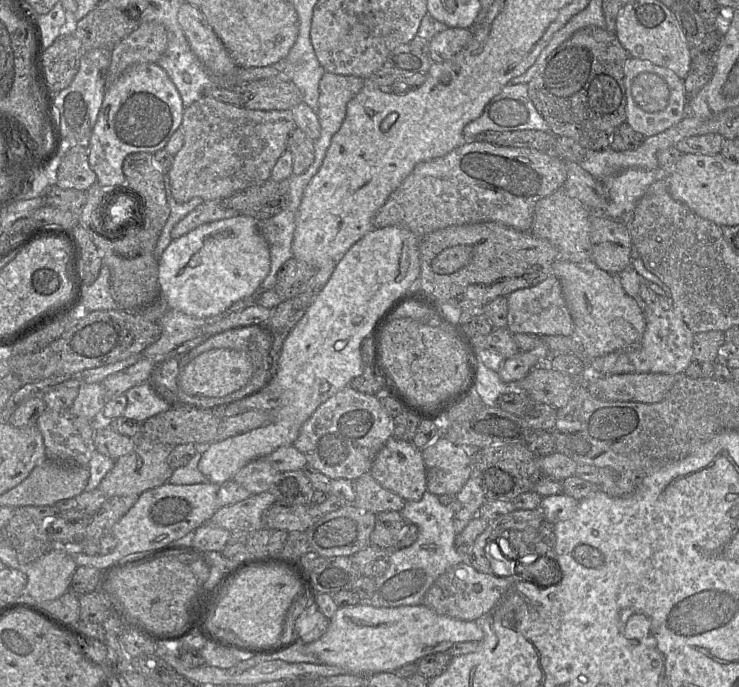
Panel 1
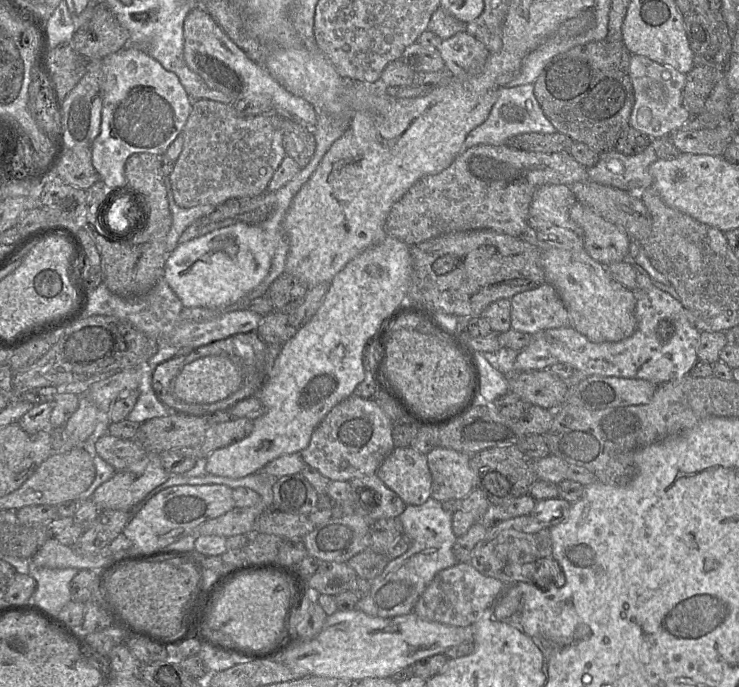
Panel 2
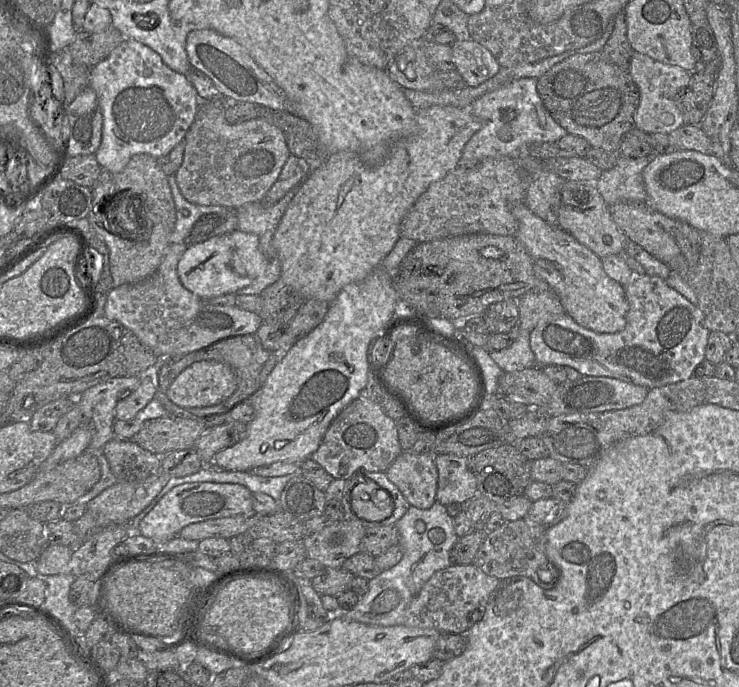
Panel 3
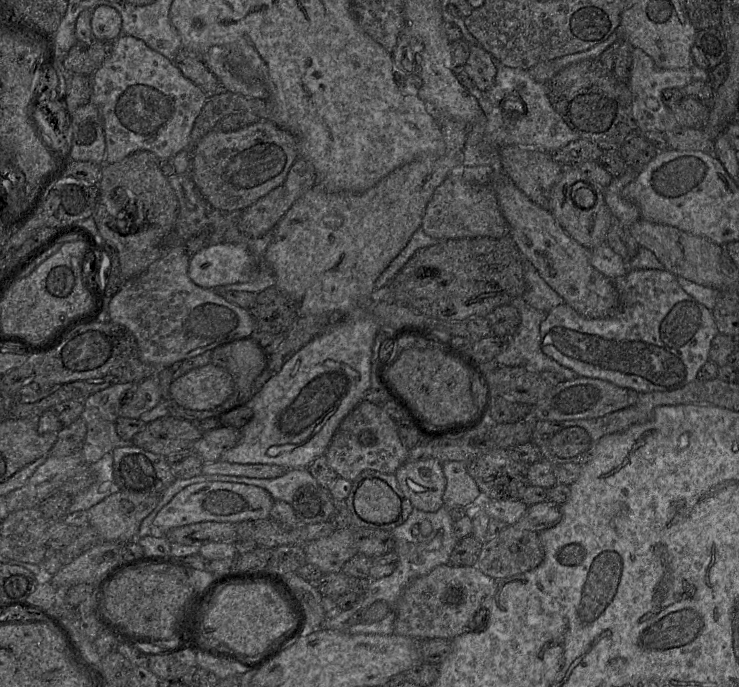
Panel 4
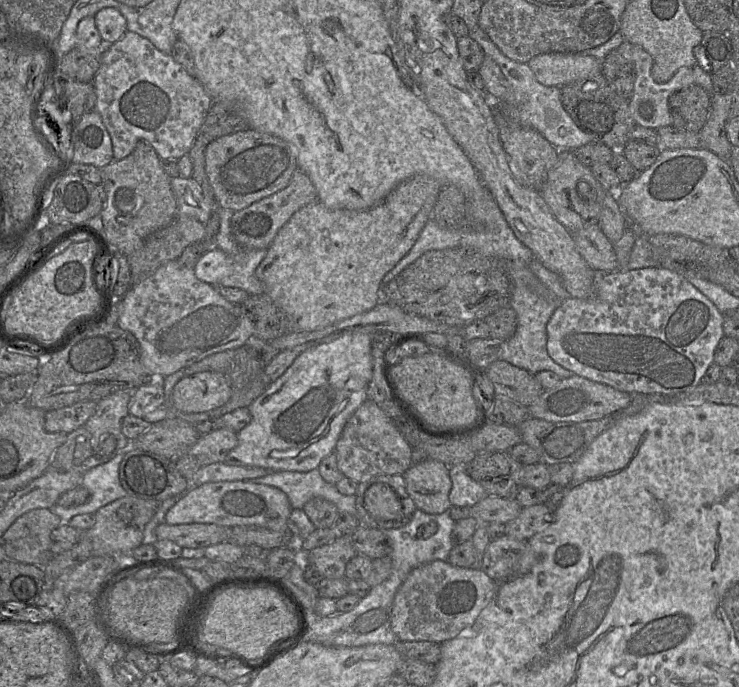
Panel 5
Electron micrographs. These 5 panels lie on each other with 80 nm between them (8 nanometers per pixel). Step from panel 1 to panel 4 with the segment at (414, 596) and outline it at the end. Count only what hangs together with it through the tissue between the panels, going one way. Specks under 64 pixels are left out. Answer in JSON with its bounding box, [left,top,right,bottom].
[322,506,459,634]

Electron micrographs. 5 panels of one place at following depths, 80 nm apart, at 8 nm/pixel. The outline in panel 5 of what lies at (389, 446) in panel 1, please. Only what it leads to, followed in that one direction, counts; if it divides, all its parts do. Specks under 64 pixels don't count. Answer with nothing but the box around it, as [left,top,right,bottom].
[402,459,451,514]

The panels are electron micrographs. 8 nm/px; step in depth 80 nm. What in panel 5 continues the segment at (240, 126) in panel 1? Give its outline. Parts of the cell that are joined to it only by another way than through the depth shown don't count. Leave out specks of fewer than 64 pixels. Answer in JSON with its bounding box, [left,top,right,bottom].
[205,128,297,211]

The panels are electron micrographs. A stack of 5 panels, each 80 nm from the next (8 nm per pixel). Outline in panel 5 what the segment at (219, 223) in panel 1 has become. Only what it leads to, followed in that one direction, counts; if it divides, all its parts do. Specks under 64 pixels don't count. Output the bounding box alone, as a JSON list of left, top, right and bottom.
[193,248,232,285]

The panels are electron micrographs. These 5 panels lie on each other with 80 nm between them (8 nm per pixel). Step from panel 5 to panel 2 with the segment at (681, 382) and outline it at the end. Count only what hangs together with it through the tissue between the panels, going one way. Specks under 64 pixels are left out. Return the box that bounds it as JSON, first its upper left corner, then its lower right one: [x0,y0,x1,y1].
[514,285,700,385]

